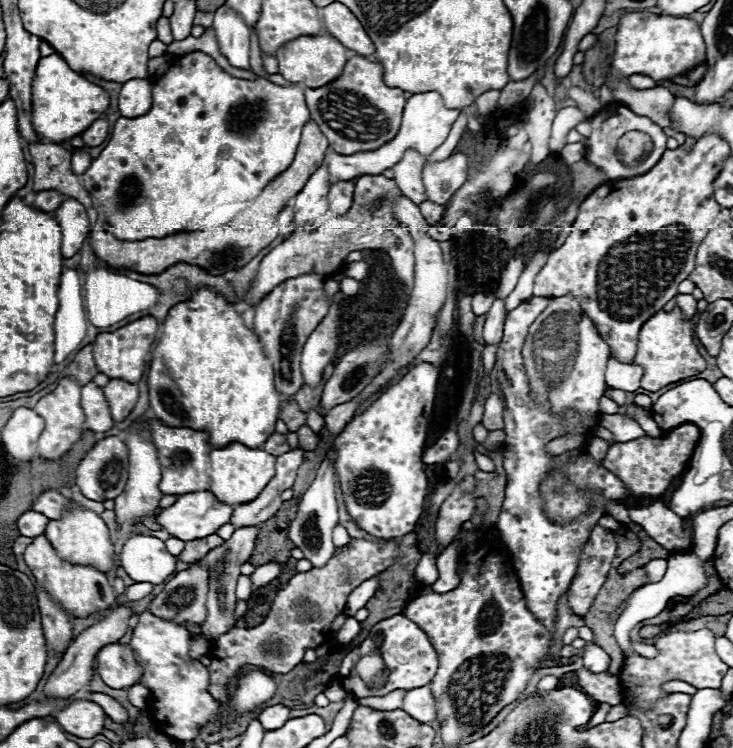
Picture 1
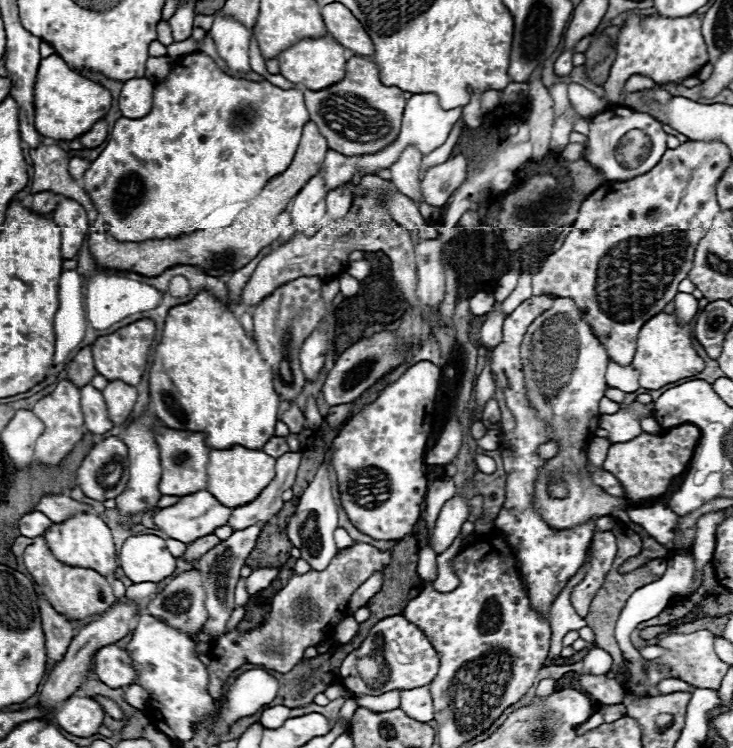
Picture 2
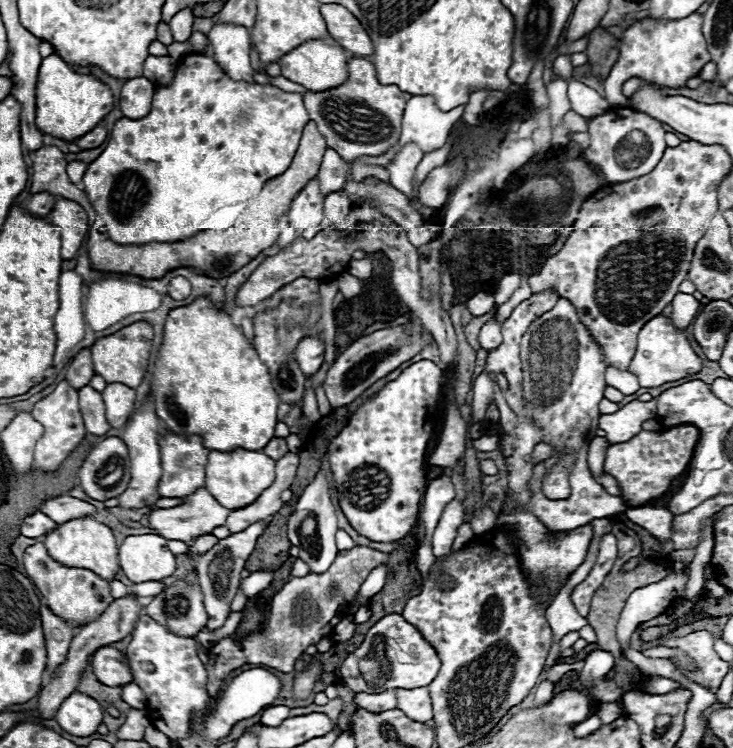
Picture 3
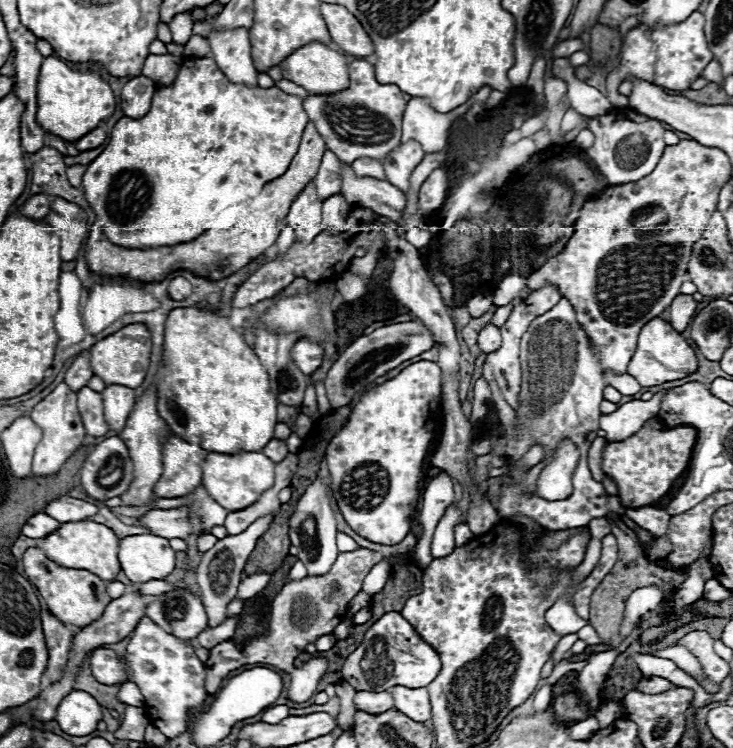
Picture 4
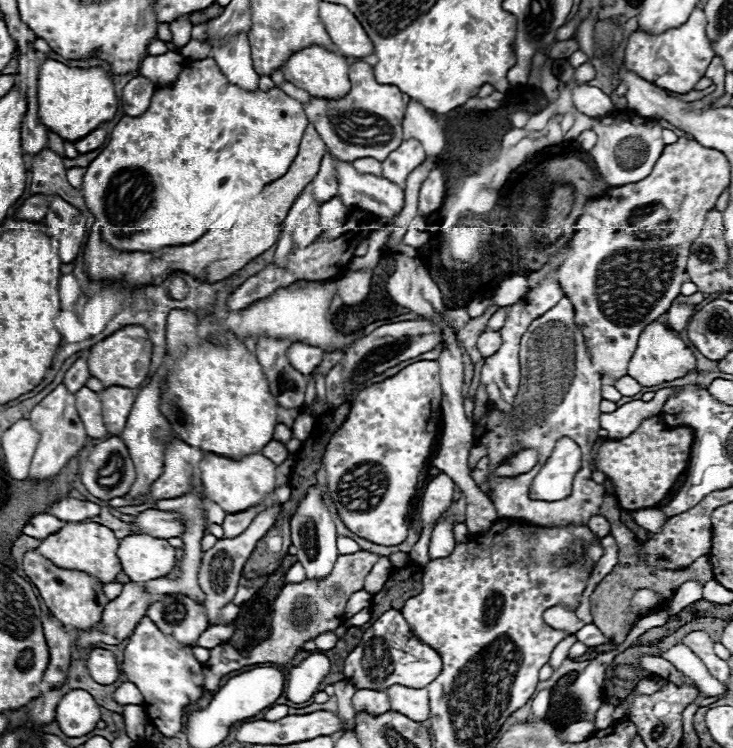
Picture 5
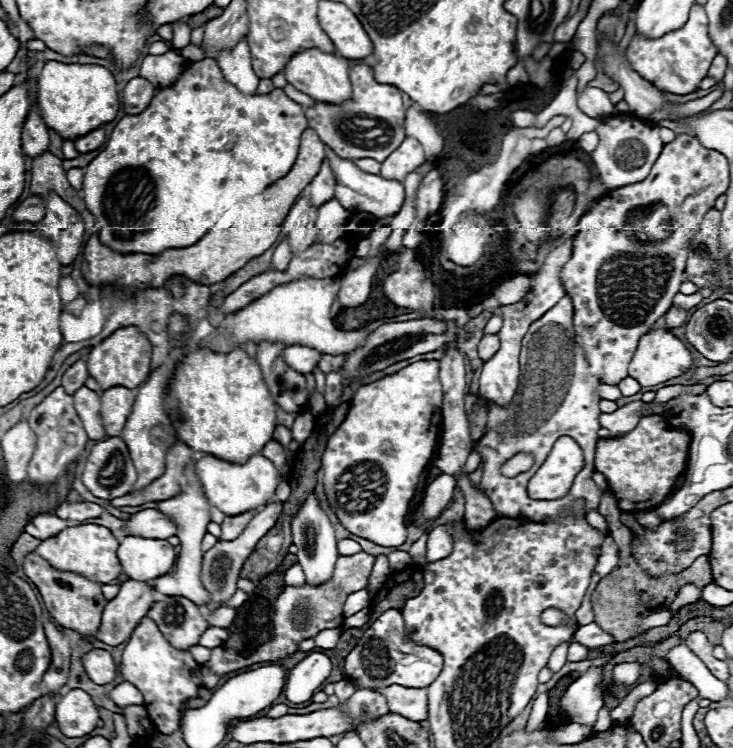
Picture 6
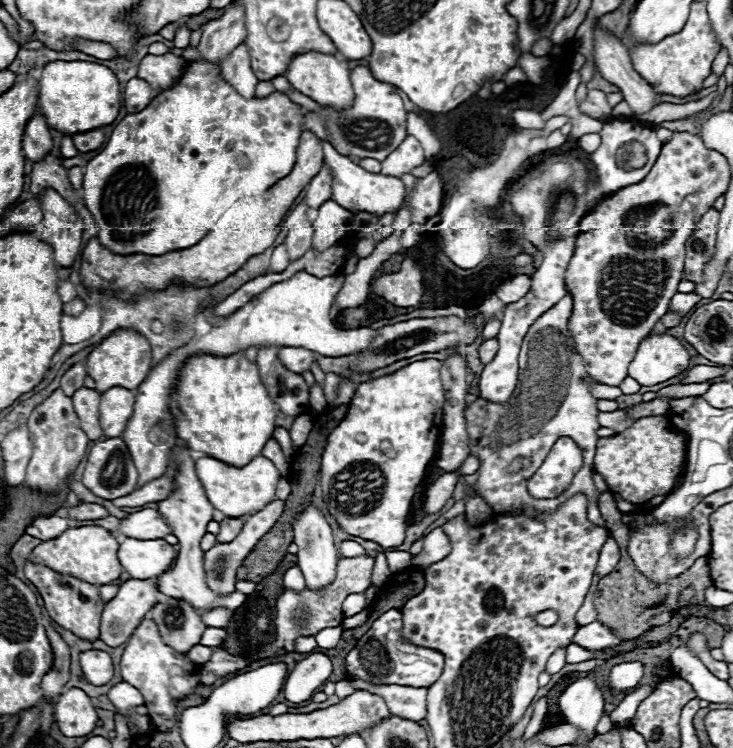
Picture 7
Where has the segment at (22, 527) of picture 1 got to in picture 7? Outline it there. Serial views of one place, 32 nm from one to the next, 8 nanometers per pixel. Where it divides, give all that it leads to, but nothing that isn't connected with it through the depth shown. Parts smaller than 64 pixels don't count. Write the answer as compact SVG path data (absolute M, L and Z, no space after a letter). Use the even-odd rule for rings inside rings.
M40 516L36 518L28 528L26 534L38 538L38 540L50 540L54 536L60 536L68 528L68 520L60 516Z

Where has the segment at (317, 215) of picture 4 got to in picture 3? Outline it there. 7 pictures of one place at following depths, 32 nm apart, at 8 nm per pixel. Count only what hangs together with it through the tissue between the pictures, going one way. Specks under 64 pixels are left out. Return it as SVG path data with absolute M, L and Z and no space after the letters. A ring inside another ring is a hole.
M312 178L292 200L288 220L296 228L296 234L308 240L320 230L324 220L324 196L318 178Z

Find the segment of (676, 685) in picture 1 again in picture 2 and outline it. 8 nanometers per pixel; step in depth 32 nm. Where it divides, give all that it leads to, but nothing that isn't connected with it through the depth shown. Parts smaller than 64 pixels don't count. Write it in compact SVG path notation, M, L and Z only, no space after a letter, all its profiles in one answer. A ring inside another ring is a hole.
M662 680L662 682L658 684L658 690L660 690L662 694L672 694L672 692L692 692L690 684L682 682L682 680Z

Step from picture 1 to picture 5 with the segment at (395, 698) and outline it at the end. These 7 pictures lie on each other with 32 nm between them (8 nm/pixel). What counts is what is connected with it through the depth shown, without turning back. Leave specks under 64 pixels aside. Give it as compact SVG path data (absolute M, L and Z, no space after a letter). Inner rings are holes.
M356 690L352 698L352 706L356 712L366 712L372 716L378 716L382 712L390 710L390 700L386 692L374 692L374 690Z

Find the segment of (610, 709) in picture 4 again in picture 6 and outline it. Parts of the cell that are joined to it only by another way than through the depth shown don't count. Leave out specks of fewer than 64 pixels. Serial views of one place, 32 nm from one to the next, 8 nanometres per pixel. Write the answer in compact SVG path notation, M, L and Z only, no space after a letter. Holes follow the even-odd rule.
M602 708L600 712L598 712L598 720L596 720L596 724L594 724L594 730L596 732L604 732L606 728L612 728L614 726L614 722L612 722L612 718L610 718L610 708Z

